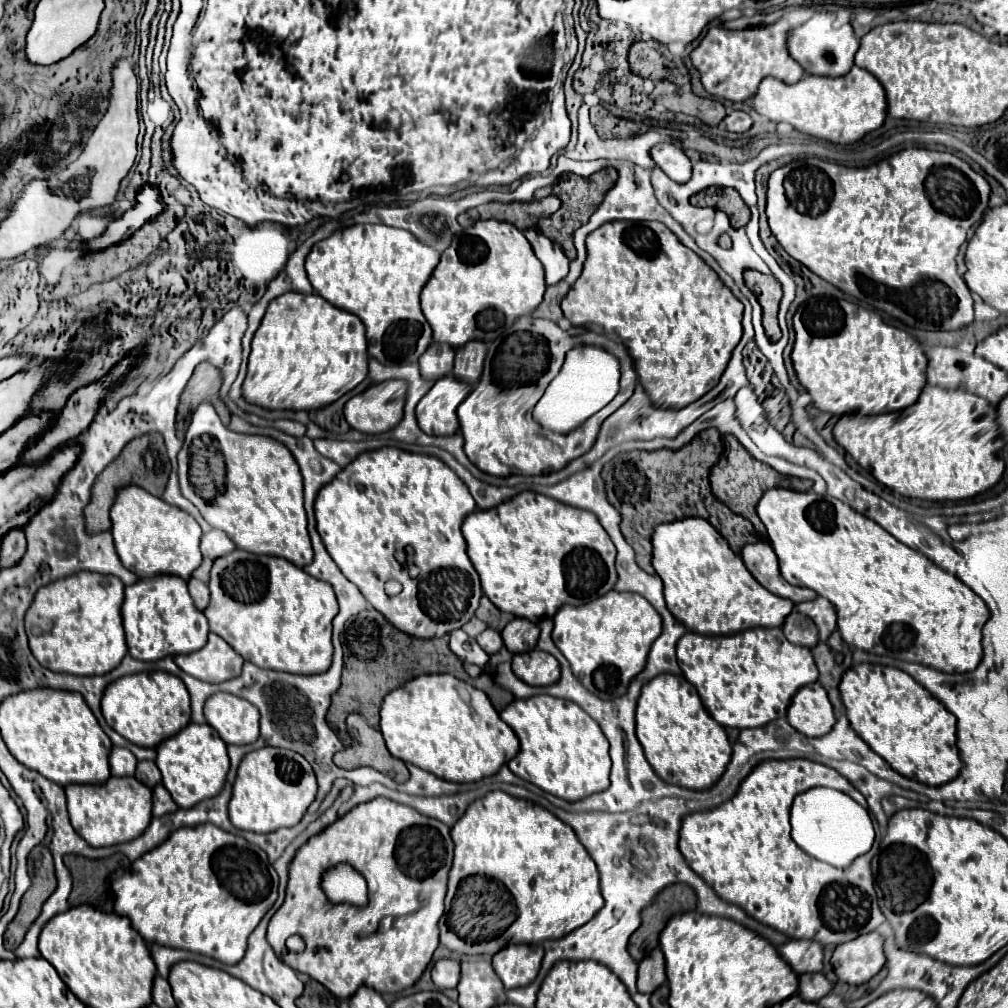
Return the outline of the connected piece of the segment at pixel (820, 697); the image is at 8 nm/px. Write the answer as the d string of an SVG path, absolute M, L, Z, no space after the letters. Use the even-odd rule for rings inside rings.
M819 682L803 686L787 710L789 724L805 736L825 736L835 726L833 706Z

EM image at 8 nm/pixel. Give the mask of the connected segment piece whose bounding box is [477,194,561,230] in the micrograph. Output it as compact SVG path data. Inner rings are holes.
M547 196L543 200L533 200L533 202L513 202L513 204L499 204L491 202L485 206L479 206L479 218L495 218L495 220L505 220L517 226L519 230L531 228L537 224L539 218L551 216L561 208L561 200L557 196Z

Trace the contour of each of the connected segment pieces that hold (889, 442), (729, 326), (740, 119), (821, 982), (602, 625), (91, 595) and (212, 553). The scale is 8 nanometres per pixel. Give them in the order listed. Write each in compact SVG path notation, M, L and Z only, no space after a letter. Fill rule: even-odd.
M925 386L919 400L901 412L861 416L845 414L833 436L853 460L891 490L923 500L961 500L985 492L999 482L1005 462L999 458L1003 440L995 426L995 406L985 398Z
M615 220L615 222L607 222L603 226L599 226L595 232L591 232L585 240L587 244L587 260L585 260L585 268L581 272L581 276L577 278L577 282L571 286L571 290L567 292L567 296L561 302L563 314L565 318L571 320L573 326L589 326L589 324L599 324L605 328L607 334L617 334L623 344L627 346L629 356L633 358L635 364L635 372L639 376L641 386L645 388L645 392L649 394L649 398L653 400L653 404L657 408L683 408L689 402L699 400L703 394L707 394L721 378L721 374L727 368L727 362L731 358L733 348L739 344L741 334L743 334L743 326L741 326L741 316L743 316L743 304L733 296L733 292L721 282L721 278L687 246L683 246L677 236L665 228L661 222L635 222L635 220Z
M733 110L731 114L727 114L723 122L729 132L747 132L753 124L751 116L747 112L739 112L739 110Z
M821 972L815 974L801 974L799 976L799 996L807 1002L817 1002L825 994L831 992L831 984Z
M611 590L581 606L561 606L555 614L553 642L569 660L575 678L595 696L607 700L627 692L631 678L643 670L649 648L659 634L661 616L643 596Z
M75 572L41 586L25 614L29 646L41 666L77 676L107 674L119 666L127 654L121 624L123 588L117 576L97 572Z
M211 530L203 534L201 538L201 552L203 556L209 556L211 560L229 554L235 548L235 544L229 540L229 536L223 530Z

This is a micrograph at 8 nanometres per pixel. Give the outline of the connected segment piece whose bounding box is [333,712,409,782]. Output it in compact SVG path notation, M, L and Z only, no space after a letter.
M353 712L347 716L347 730L353 742L351 746L347 746L345 750L333 756L333 762L339 768L351 770L357 766L371 766L391 776L395 782L405 782L409 778L409 770L405 762L391 756L381 732L371 728L361 714Z

